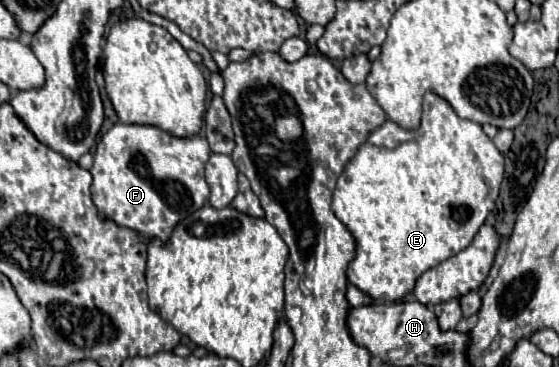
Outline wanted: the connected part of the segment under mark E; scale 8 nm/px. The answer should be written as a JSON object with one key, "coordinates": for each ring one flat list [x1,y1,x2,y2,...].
{"coordinates":[[427,92,423,100,421,126,407,130,387,120,347,162,333,192,333,212,351,230,357,242,357,256,349,264,347,278,375,302,395,302,409,294,417,278,455,256,471,244,479,228,495,208,503,180,505,160,493,140,473,120,463,120,447,100]]}

